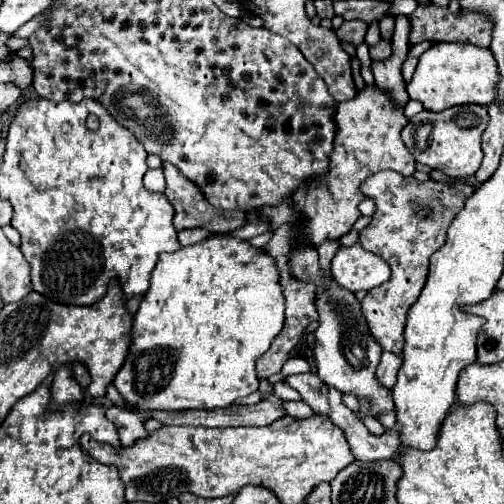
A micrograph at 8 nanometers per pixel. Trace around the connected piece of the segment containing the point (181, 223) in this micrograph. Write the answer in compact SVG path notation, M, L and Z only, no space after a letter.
M162 162L162 168L164 168L164 176L166 176L164 194L176 210L176 216L174 216L174 228L176 230L206 228L210 234L224 234L224 232L234 232L234 230L238 230L246 224L246 214L244 212L240 212L240 210L224 212L224 210L208 204L206 196L200 190L196 190L196 184L192 184L188 178L184 178L176 166L172 166L170 162Z

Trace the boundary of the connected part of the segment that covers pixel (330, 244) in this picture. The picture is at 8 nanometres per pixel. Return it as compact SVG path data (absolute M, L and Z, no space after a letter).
M324 240L324 244L318 246L318 252L320 252L320 266L322 266L322 272L330 272L330 260L334 258L336 250L340 248L338 242L334 240Z

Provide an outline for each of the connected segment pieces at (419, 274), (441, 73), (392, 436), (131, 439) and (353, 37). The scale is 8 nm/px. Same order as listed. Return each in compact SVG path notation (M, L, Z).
M382 170L364 180L360 190L366 198L374 200L376 212L372 214L370 224L360 232L358 242L364 250L382 256L392 268L392 278L378 288L372 288L362 300L362 310L368 320L370 334L376 338L382 350L402 354L406 312L418 300L420 290L426 284L428 260L444 246L450 222L454 220L456 212L460 212L464 200L474 192L474 188L464 182L456 182L454 188L450 188L446 182L420 182L412 176Z
M436 42L420 56L416 72L406 84L406 92L412 100L422 102L430 112L440 112L458 104L488 106L496 98L498 80L498 66L488 48L458 42Z
M330 388L328 402L330 402L330 420L344 430L352 454L356 460L390 460L400 454L400 434L398 426L384 432L382 436L374 436L368 428L354 416L350 408L346 408L340 400L340 392Z
M112 406L106 410L106 416L110 422L116 424L118 432L120 432L122 446L132 446L136 440L142 440L148 436L144 422L140 418L136 418L136 414L132 414L130 410L124 410L120 406Z
M344 22L340 30L336 30L336 36L340 36L340 40L346 40L346 42L352 42L354 46L358 46L364 36L366 36L366 30L368 30L368 24L364 22Z

